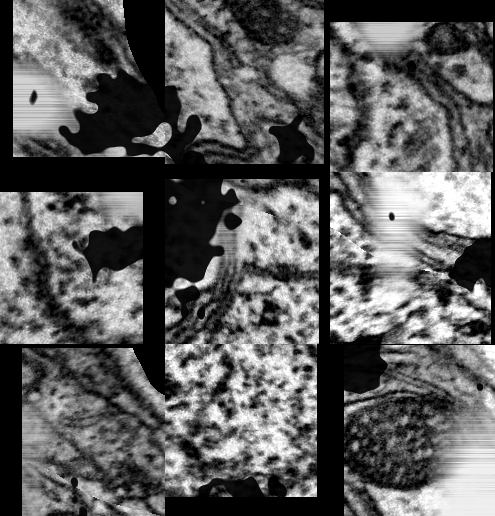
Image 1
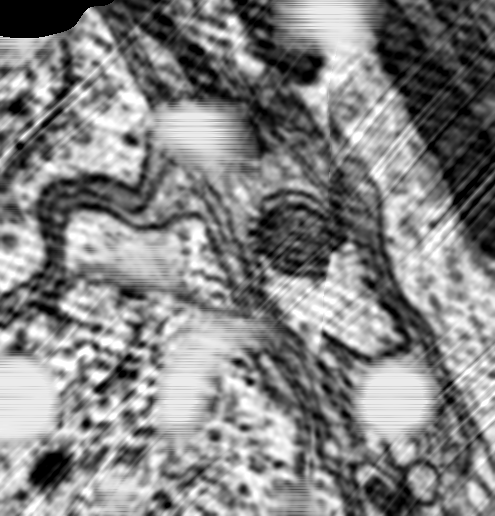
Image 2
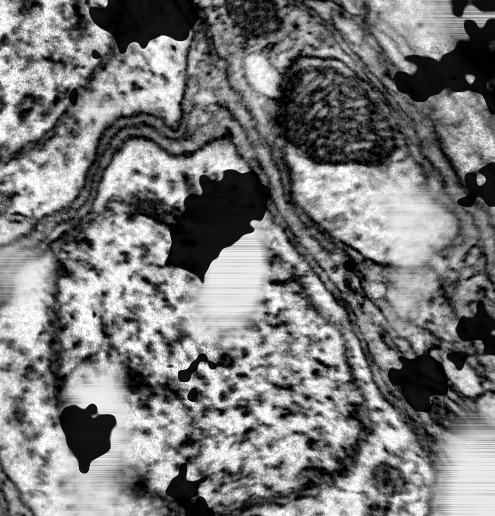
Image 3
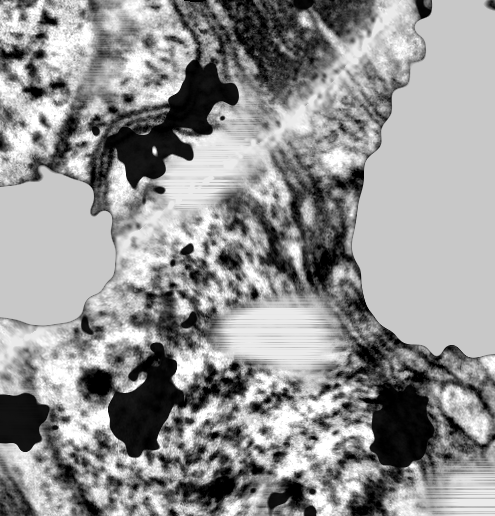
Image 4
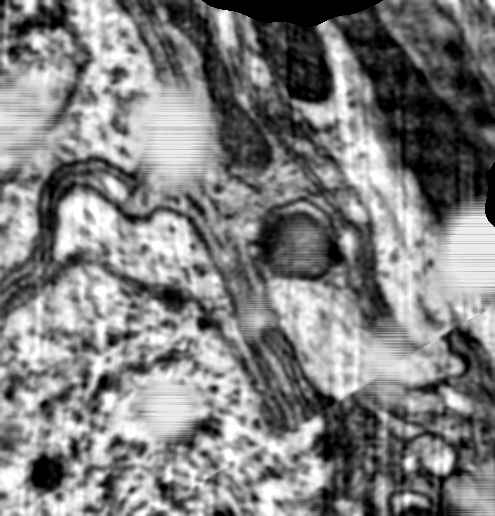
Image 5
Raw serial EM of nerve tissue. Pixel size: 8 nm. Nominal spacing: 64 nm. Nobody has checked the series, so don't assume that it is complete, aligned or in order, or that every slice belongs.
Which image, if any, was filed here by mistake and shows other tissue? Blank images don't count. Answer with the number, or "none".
none

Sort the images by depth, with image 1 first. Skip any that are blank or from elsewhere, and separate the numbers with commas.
1, 3, 2, 5, 4

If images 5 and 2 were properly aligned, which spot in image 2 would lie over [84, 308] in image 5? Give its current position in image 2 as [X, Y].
[102, 303]

